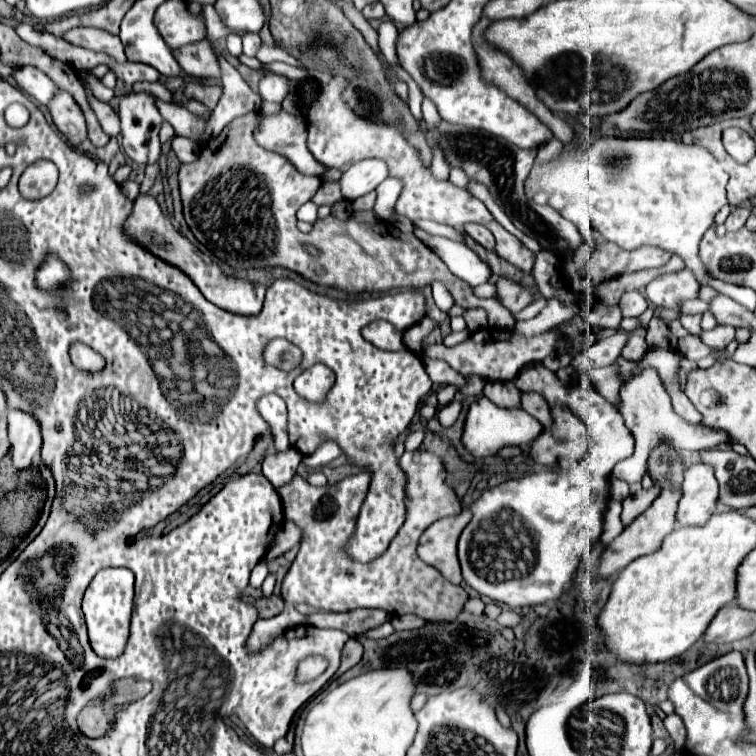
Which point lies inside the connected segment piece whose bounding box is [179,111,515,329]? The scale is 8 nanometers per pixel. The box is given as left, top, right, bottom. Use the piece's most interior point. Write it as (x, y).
(240, 203)

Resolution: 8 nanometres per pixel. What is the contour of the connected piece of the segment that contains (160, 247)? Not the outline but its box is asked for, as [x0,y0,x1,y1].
[125,193,265,315]

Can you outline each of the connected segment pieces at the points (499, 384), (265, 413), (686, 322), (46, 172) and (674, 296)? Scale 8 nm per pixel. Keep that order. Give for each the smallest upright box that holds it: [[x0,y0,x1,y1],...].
[[483,381,521,407],[257,395,291,451],[679,315,701,335],[19,161,57,199],[647,269,699,307]]

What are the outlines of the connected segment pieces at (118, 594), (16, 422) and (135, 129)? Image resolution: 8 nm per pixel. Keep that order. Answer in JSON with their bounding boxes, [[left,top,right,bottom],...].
[[83,569,134,659],[9,411,41,469],[119,93,163,163]]

